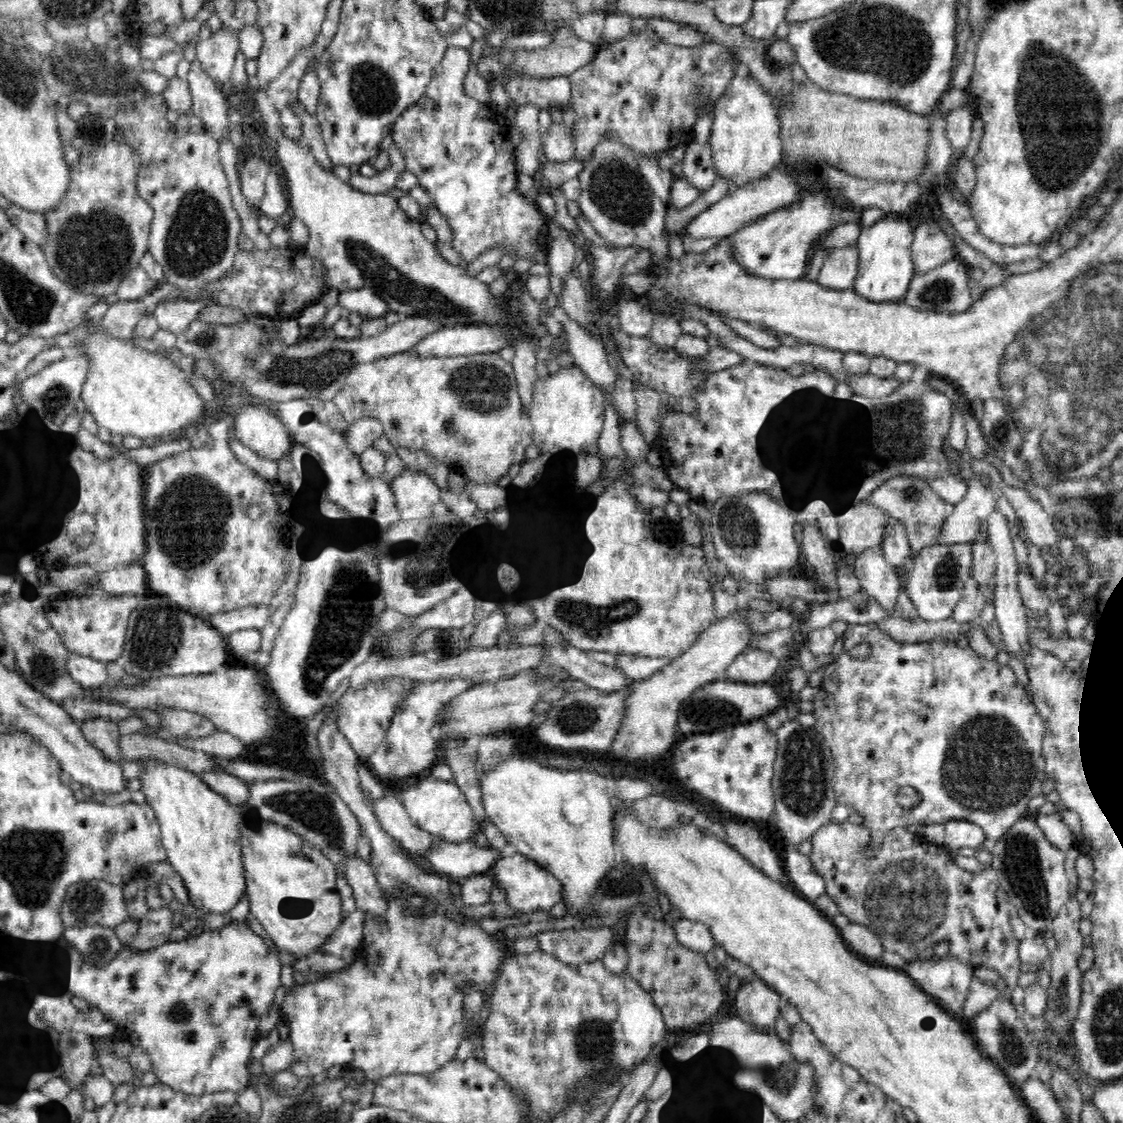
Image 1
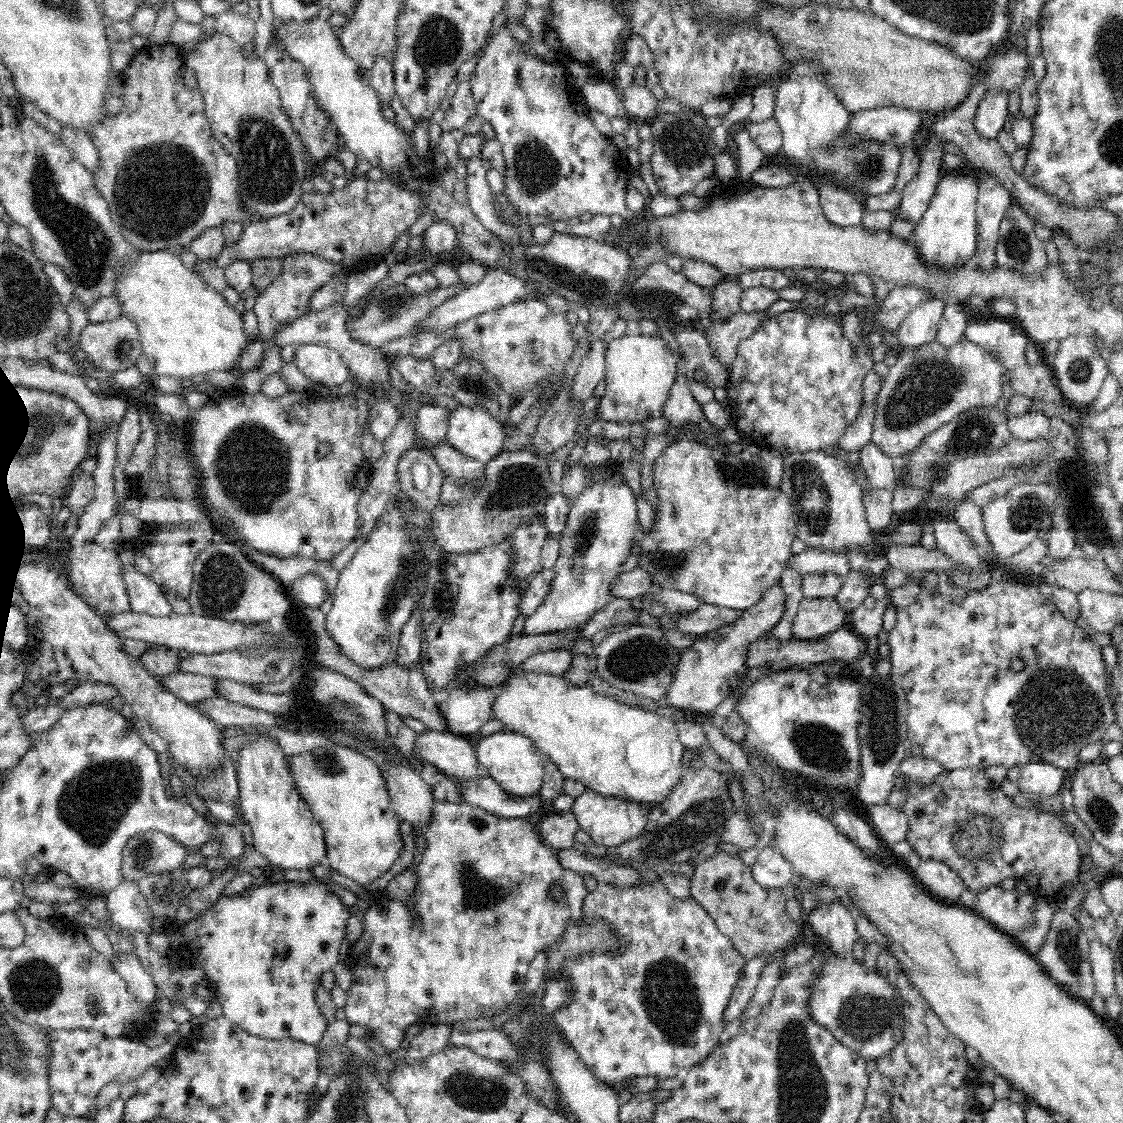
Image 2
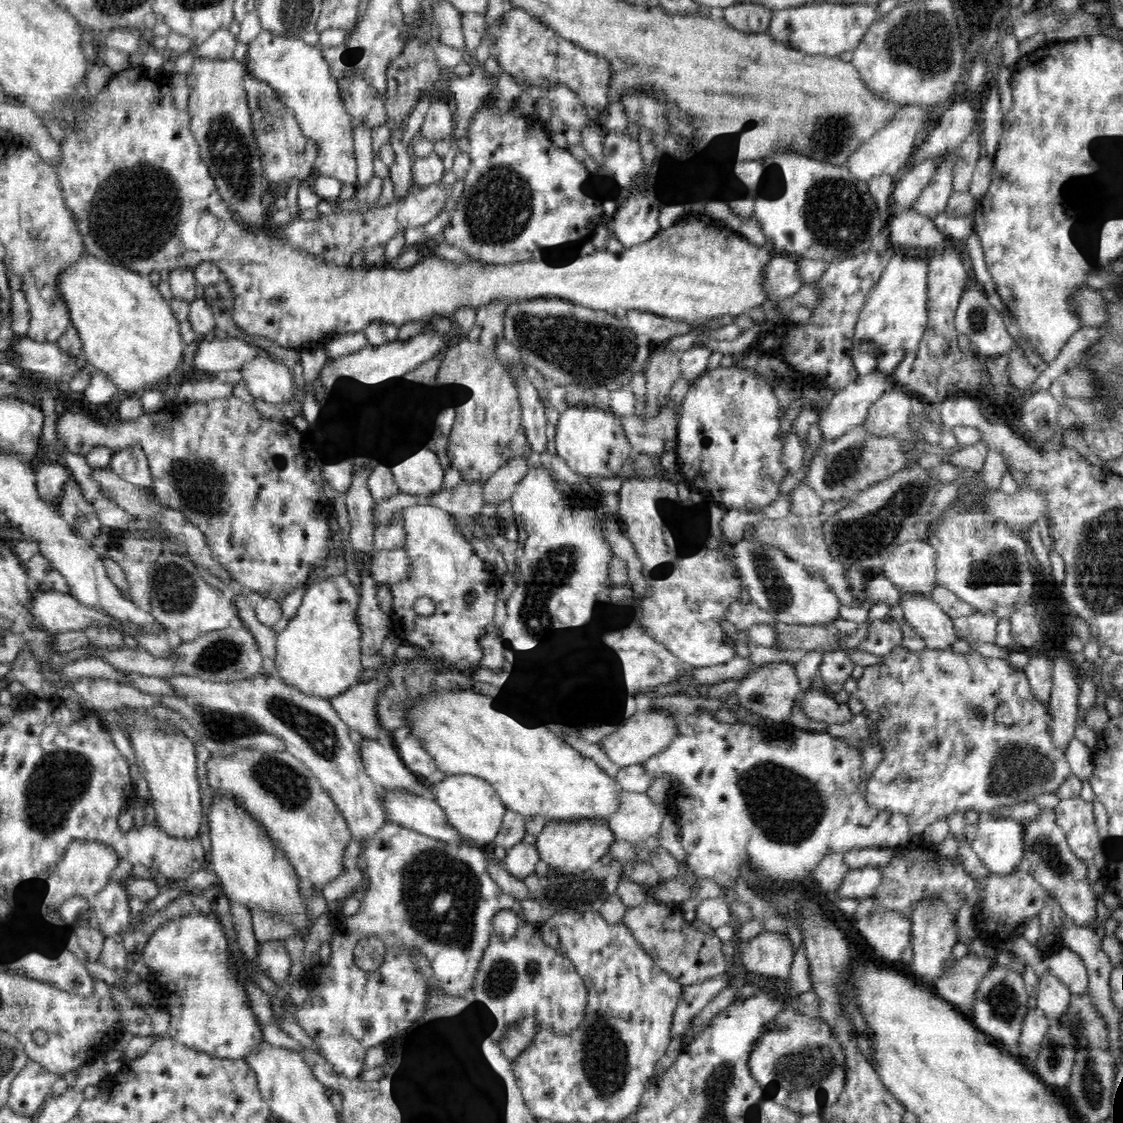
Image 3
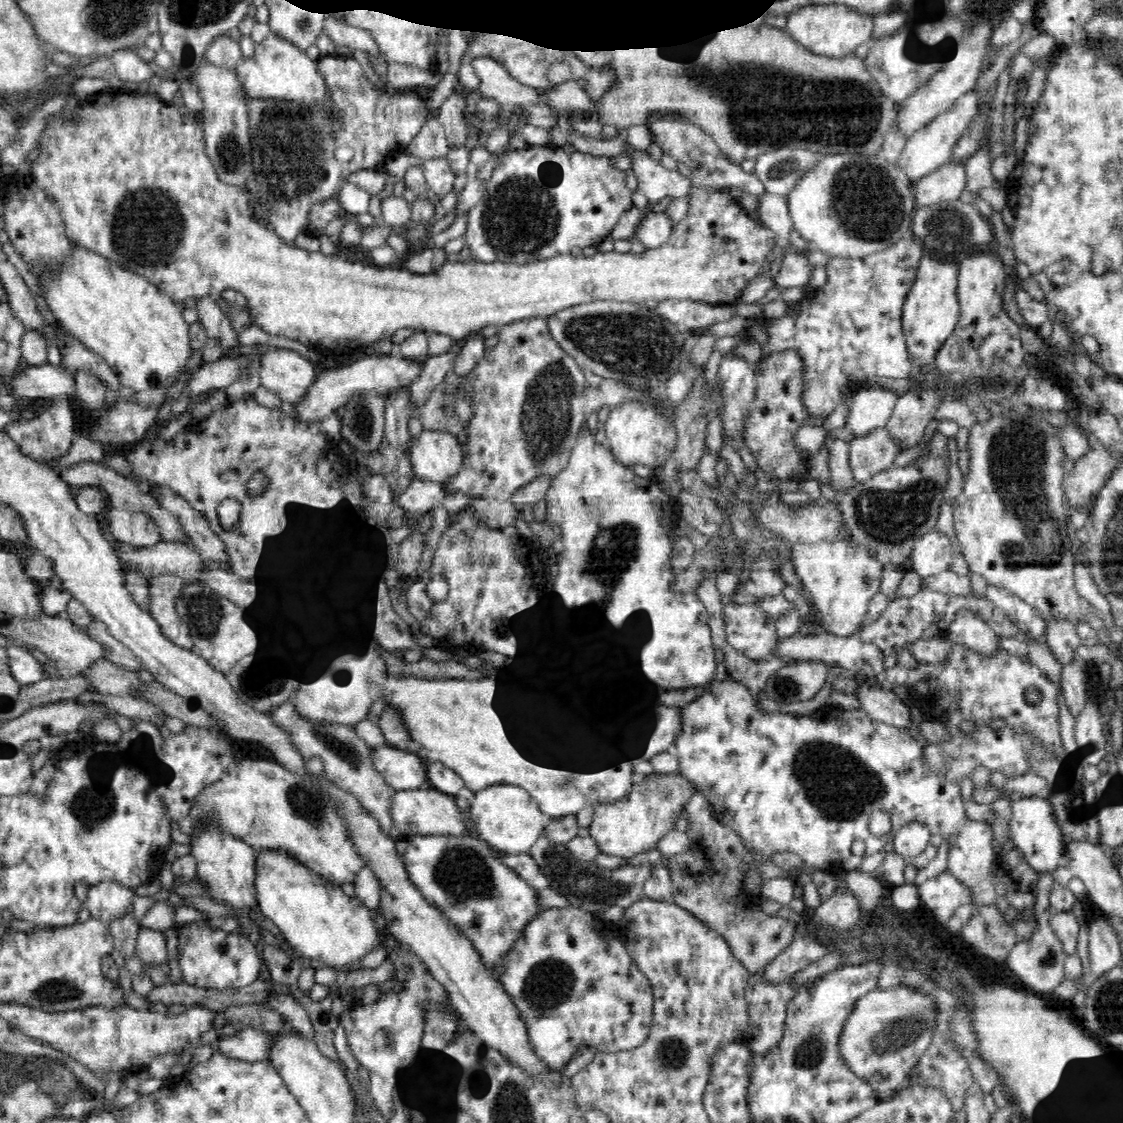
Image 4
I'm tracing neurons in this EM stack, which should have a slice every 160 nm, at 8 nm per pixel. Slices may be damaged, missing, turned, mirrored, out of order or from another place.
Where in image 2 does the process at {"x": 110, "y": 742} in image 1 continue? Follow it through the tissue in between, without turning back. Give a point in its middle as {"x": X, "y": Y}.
{"x": 162, "y": 661}

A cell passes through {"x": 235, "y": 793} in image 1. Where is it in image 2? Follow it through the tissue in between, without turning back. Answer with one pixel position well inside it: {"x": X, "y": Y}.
{"x": 226, "y": 713}

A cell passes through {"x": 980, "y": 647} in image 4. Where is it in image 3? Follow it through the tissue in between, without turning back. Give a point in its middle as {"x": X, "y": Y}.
{"x": 932, "y": 624}

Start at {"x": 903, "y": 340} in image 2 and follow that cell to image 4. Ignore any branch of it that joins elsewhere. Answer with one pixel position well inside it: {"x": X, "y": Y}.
{"x": 871, "y": 408}

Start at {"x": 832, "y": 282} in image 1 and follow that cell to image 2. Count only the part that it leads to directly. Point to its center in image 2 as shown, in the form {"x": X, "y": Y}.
{"x": 917, "y": 196}

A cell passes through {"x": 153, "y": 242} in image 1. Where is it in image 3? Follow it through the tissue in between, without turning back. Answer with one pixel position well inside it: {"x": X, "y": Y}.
{"x": 217, "y": 106}

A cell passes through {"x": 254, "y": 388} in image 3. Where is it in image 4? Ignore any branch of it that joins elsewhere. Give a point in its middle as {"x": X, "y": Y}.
{"x": 284, "y": 373}

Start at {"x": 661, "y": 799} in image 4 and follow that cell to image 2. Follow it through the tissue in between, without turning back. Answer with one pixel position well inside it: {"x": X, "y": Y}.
{"x": 611, "y": 821}

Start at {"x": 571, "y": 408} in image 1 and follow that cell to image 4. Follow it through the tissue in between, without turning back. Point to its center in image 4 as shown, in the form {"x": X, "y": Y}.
{"x": 638, "y": 434}

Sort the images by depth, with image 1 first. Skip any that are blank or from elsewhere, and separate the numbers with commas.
1, 2, 3, 4

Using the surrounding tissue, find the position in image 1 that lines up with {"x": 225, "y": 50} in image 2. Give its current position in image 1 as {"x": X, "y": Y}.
{"x": 157, "y": 101}

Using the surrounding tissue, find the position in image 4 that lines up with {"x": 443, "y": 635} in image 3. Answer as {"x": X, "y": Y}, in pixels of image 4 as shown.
{"x": 477, "y": 638}

